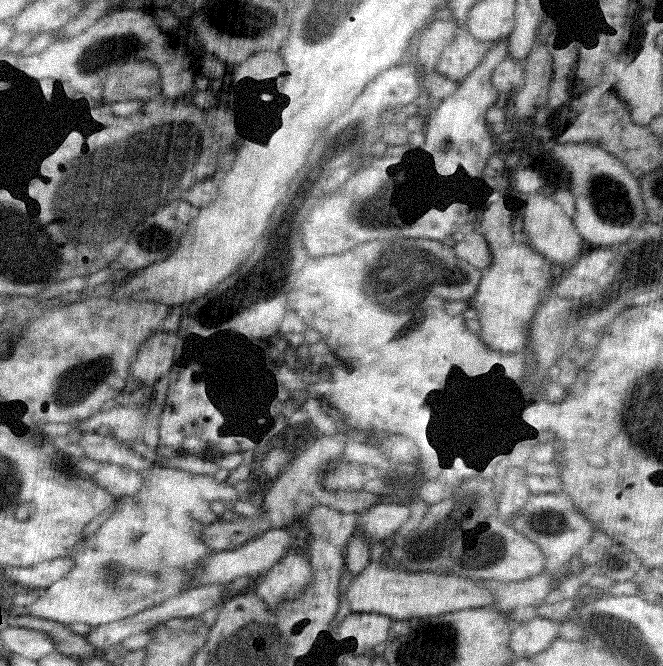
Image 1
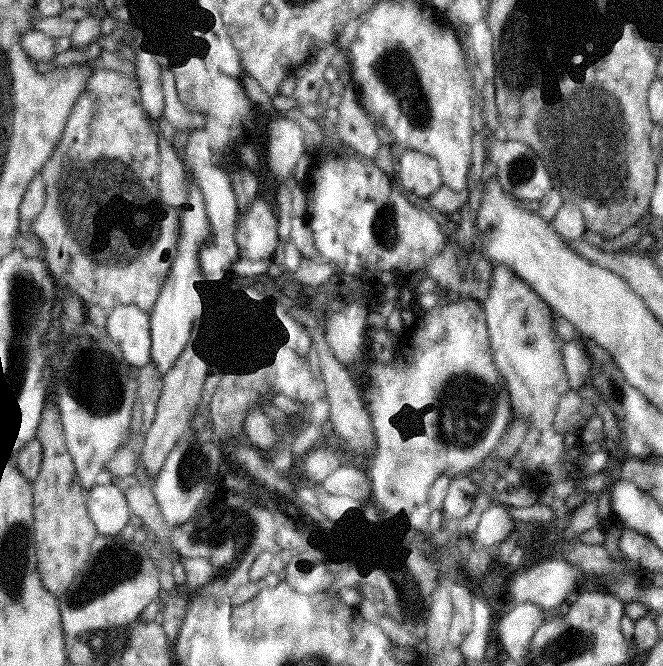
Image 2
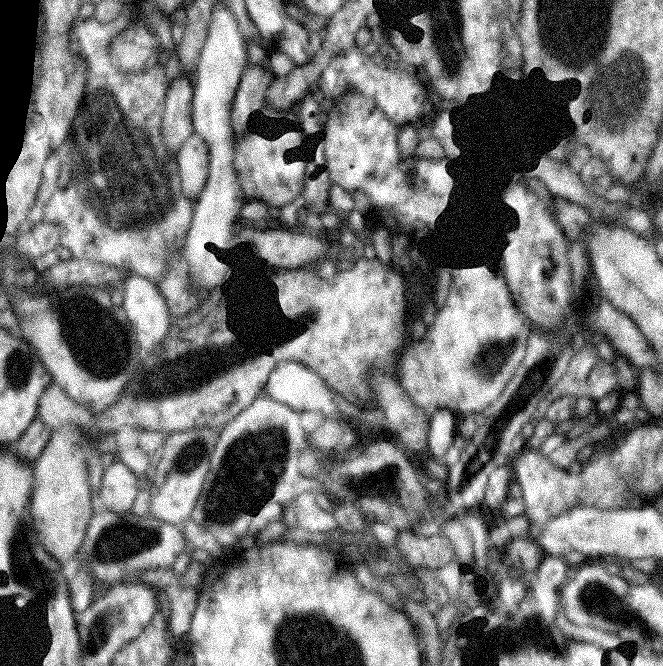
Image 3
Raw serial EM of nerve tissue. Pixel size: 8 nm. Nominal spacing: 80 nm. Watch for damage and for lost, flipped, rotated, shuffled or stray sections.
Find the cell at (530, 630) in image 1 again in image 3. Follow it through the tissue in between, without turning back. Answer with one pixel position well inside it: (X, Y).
(119, 487)

